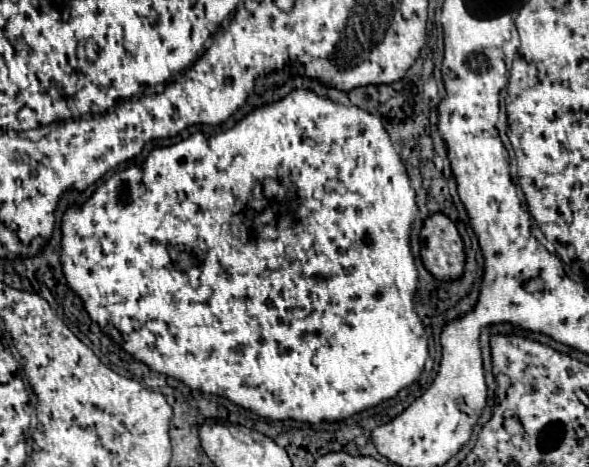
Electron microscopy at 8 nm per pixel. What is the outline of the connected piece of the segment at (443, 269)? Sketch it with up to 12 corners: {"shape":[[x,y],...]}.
{"shape":[[432,214],[420,232],[422,260],[438,280],[464,272],[456,224]]}

